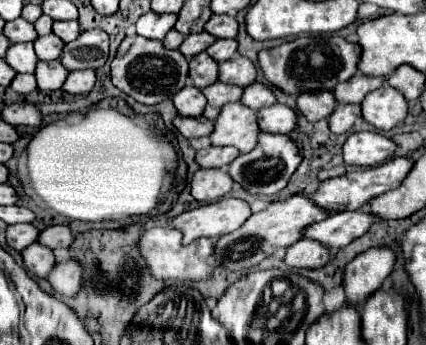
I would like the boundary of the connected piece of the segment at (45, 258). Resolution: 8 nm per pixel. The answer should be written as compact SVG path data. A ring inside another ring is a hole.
M33 243L29 245L27 249L21 251L23 255L23 265L29 273L33 273L35 277L47 277L49 271L53 269L55 265L55 257L53 257L53 251L51 249L45 249L43 245L39 243Z

